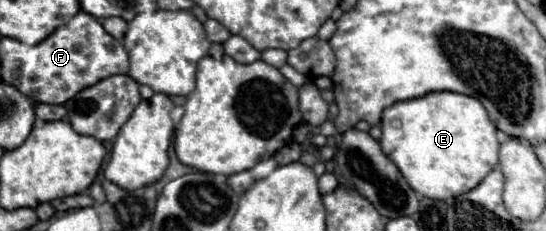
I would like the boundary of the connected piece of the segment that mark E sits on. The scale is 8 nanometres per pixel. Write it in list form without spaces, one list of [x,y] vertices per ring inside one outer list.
[[[441,91],[399,101],[383,111],[381,149],[399,167],[409,187],[423,197],[445,201],[477,187],[497,165],[497,127],[479,99]]]

